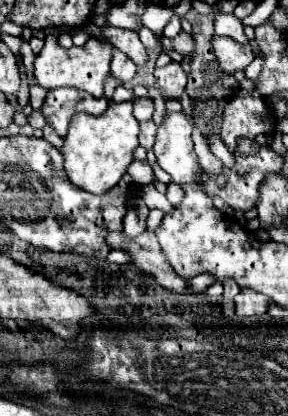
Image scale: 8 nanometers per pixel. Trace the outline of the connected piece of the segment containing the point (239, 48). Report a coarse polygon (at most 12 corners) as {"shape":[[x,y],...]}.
{"shape":[[213,37],[224,73],[242,71],[254,59],[250,45]]}

